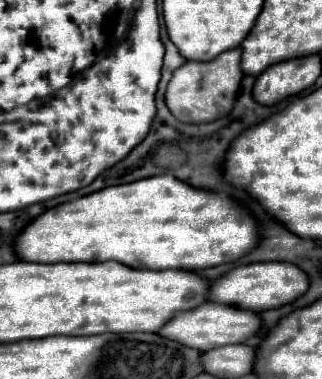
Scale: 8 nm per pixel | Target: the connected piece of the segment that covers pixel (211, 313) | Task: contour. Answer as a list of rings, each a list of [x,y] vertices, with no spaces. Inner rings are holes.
[[[208,302],[198,308],[192,308],[190,312],[178,312],[178,316],[174,316],[174,320],[170,320],[170,324],[164,324],[158,330],[158,334],[168,340],[174,340],[184,346],[206,352],[210,348],[240,344],[246,338],[250,338],[258,328],[260,328],[260,320],[254,312],[242,312],[240,308],[230,308],[224,304]]]

